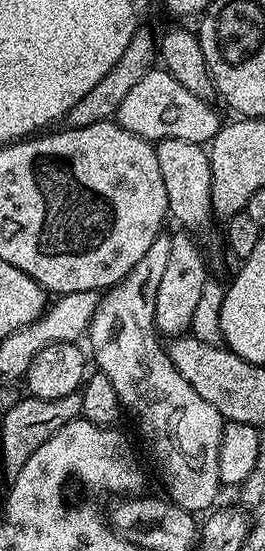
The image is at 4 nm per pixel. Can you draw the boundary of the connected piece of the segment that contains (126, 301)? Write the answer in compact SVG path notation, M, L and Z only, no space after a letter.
M169 231L161 232L132 270L118 284L101 295L86 336L88 341L90 340L89 351L93 363L95 360L97 364L95 367L115 387L123 411L135 420L158 468L158 474L167 490L167 497L182 509L200 514L200 511L207 511L215 505L214 500L219 490L222 490L219 450L226 422L220 412L200 397L190 382L181 377L167 349L163 345L161 347L157 340L158 331L154 327L156 292L160 288L165 267L168 266L169 252L172 250L171 238Z

